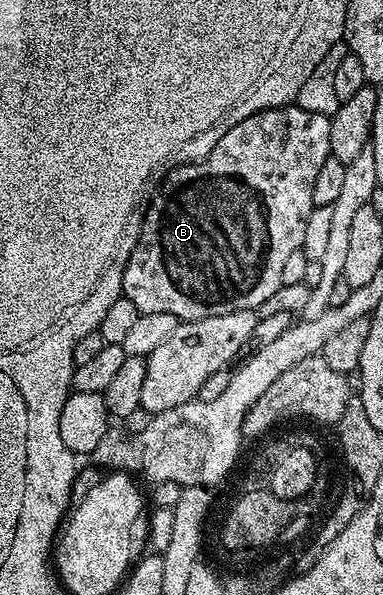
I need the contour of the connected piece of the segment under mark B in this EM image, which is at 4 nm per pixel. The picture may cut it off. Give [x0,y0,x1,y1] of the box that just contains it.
[120,103,331,322]

